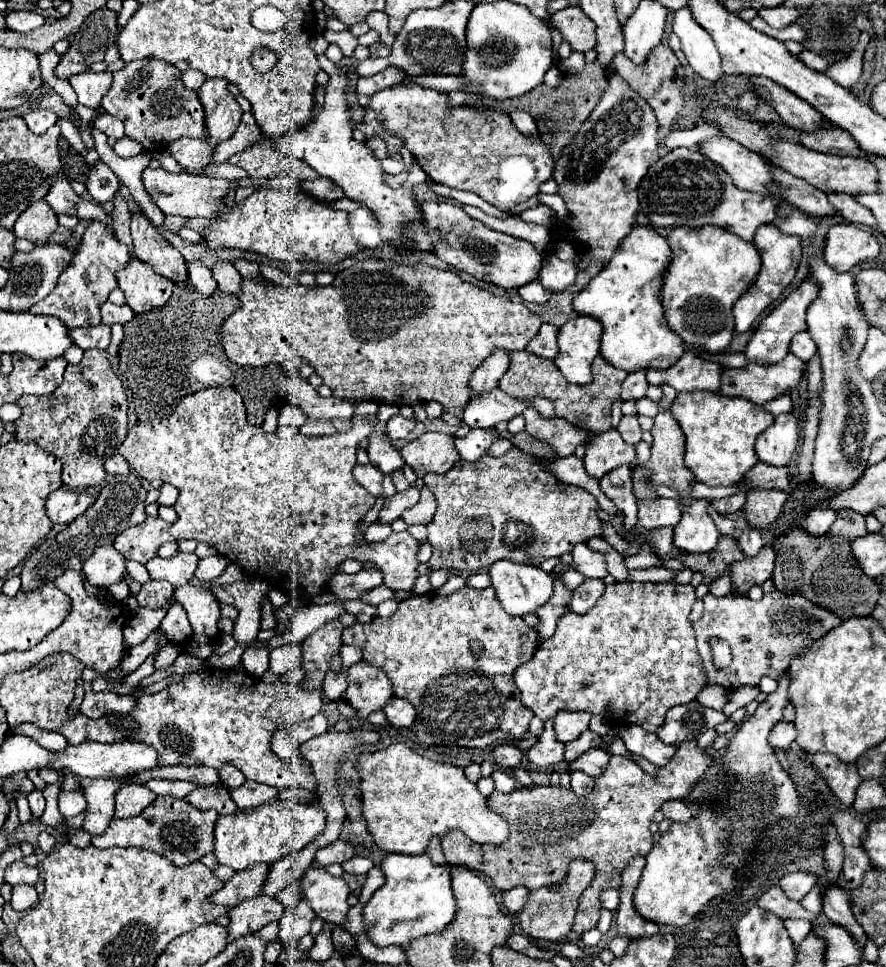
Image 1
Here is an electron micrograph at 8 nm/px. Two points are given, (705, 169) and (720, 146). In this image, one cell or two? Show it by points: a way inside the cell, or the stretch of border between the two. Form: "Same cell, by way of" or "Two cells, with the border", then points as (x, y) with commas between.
Two cells, with the border (697, 149), (706, 158), (723, 167), (730, 174), (733, 183), (737, 187), (747, 191), (758, 191), (773, 197)

